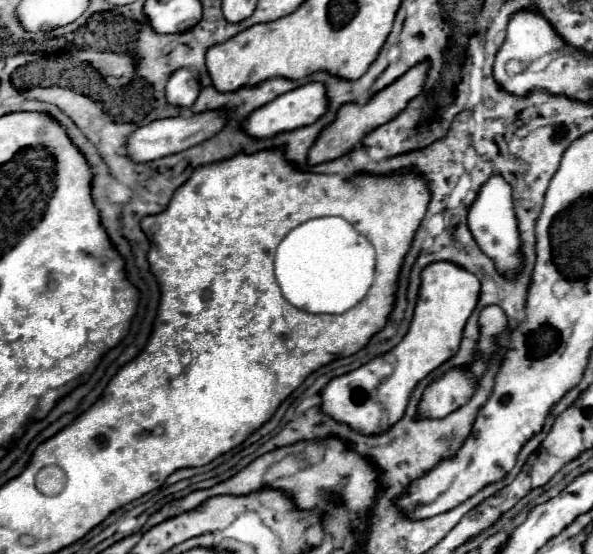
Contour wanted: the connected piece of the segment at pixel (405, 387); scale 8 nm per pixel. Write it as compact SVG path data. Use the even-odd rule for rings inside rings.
M437 261L425 267L421 277L423 281L413 323L401 343L359 369L331 379L321 391L323 411L365 435L383 433L401 419L415 385L457 353L463 327L477 307L481 283L463 267Z

